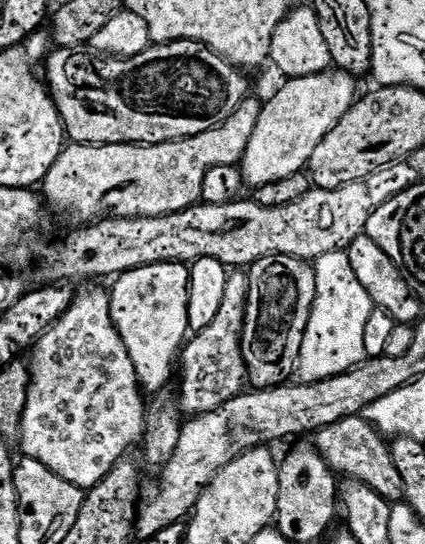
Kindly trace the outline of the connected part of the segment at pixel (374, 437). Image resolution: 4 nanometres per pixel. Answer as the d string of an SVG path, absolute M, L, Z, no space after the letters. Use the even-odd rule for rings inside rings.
M365 417L345 418L328 428L317 431L316 449L334 471L335 475L355 478L368 488L376 488L380 496L391 500L402 498L404 480L400 480L400 472L396 472L396 464L392 464L390 442Z

